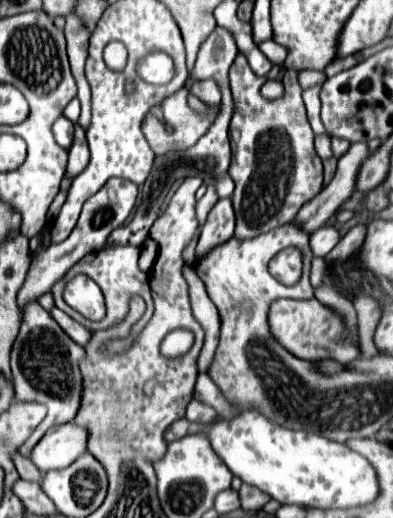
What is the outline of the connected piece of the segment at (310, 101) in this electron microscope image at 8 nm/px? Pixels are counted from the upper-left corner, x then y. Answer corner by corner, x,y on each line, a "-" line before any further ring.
322,84
302,92
306,110
308,110
308,122
310,122
312,130
314,130
314,134
326,134
326,130
324,130
324,126
320,122
320,88
322,88

